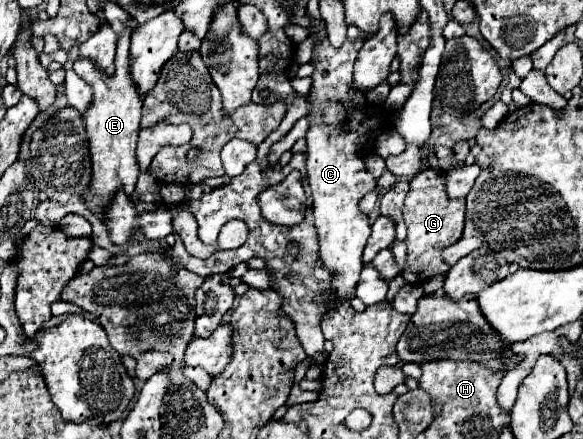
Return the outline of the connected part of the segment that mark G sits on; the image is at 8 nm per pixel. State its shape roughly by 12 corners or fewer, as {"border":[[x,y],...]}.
{"border":[[440,172],[410,180],[404,204],[410,284],[446,274],[460,240],[466,200]]}

